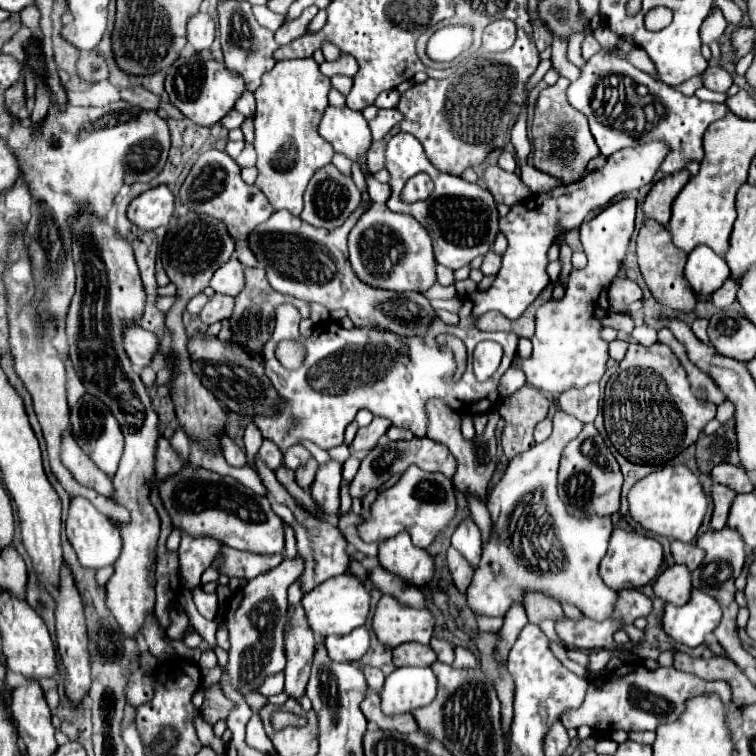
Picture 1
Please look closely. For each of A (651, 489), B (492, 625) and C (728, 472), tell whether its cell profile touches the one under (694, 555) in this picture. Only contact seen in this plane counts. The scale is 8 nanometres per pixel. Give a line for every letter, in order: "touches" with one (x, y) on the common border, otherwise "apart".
A: touches (682, 541)
B: apart
C: apart

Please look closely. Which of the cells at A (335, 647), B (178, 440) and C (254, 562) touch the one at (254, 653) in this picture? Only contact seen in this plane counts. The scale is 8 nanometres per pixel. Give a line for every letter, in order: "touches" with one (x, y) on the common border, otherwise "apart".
A: apart
B: apart
C: touches (266, 571)

